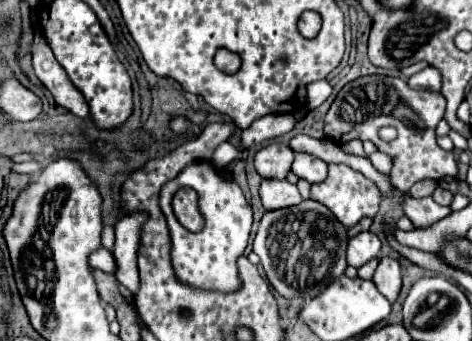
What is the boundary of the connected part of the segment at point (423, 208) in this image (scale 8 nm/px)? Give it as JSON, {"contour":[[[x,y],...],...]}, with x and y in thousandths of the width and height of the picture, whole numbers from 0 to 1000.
{"contour":[[[852,569],[852,616],[873,645],[877,669],[911,669],[915,657],[932,651],[949,628],[958,628],[953,610],[924,598],[911,575],[907,581],[869,581],[864,569]]]}

